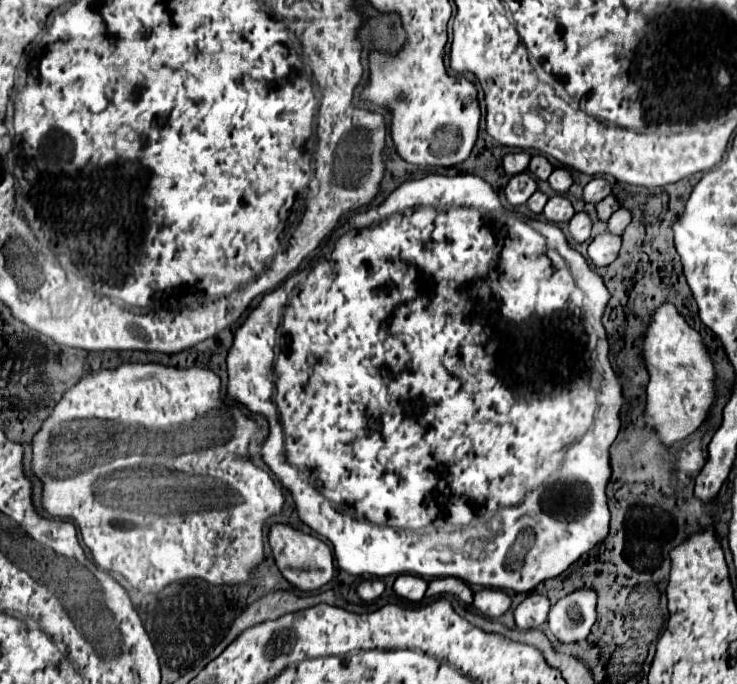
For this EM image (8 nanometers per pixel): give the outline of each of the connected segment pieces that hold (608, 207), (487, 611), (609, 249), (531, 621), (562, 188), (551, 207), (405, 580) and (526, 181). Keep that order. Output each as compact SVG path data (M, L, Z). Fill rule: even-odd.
M608 195L606 199L602 199L598 205L596 205L596 213L598 213L598 219L600 221L608 221L610 215L620 207L620 203L616 201L614 195Z
M480 589L474 593L474 607L486 617L500 617L510 607L510 597L498 589Z
M602 233L602 235L594 237L594 241L590 243L588 257L592 259L592 263L596 267L606 267L612 261L616 261L616 257L620 253L620 245L622 245L622 239L618 235Z
M532 593L514 611L516 627L518 629L536 629L546 621L548 611L550 611L550 601L544 595Z
M556 167L552 171L552 175L548 177L548 183L556 193L566 193L570 189L570 185L572 185L572 175L570 175L570 171L566 167Z
M554 195L552 199L548 199L548 203L546 203L546 207L544 207L542 213L552 223L566 223L574 215L574 207L572 207L572 203L566 197Z
M398 575L398 579L394 581L394 591L408 601L420 601L426 593L426 587L428 581L416 575Z
M518 173L518 175L514 175L508 181L506 189L504 189L508 203L512 203L512 205L526 203L534 195L534 191L536 191L536 179L530 173Z

